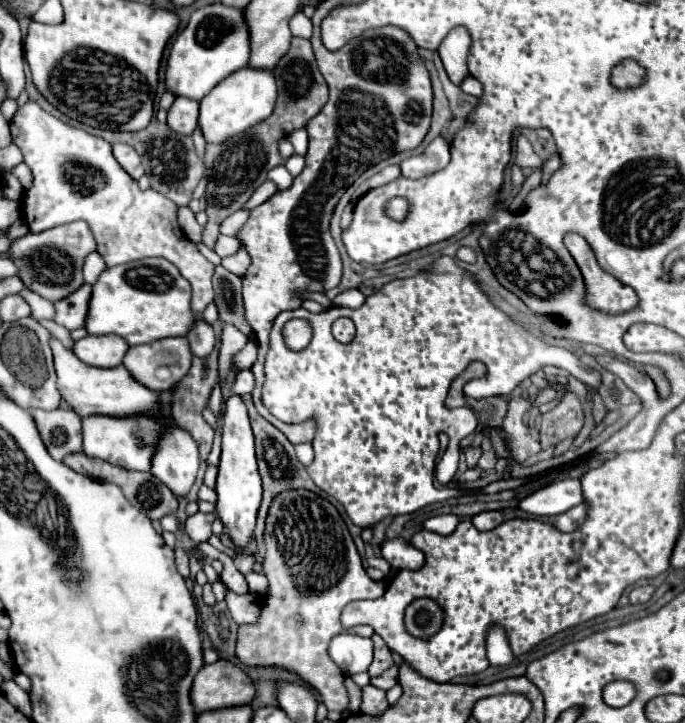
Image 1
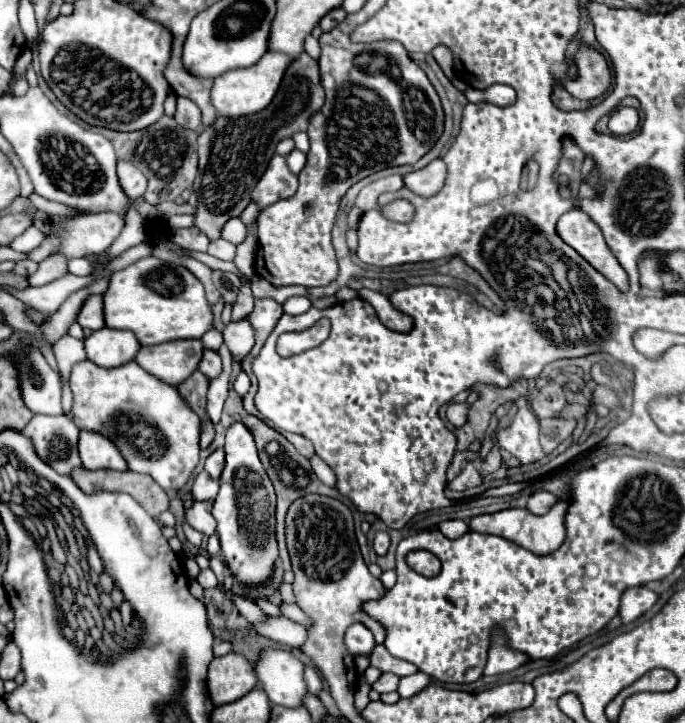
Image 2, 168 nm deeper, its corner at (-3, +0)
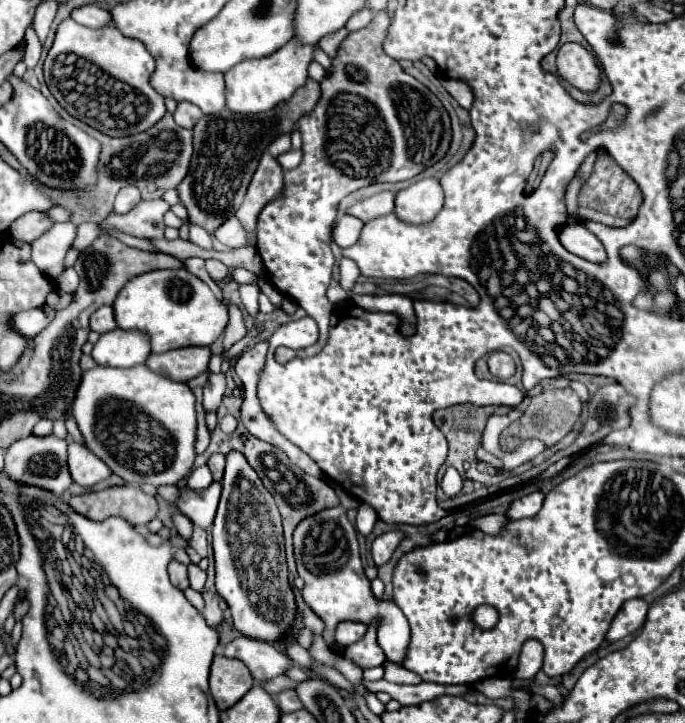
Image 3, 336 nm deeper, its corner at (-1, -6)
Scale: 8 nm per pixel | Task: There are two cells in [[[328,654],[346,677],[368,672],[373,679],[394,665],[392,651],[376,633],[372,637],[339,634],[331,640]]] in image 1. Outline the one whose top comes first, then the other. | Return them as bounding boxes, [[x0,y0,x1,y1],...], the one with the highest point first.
[[328,633,374,677],[368,633,394,679]]

